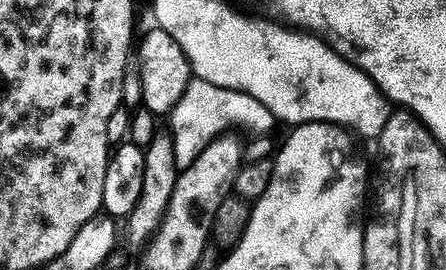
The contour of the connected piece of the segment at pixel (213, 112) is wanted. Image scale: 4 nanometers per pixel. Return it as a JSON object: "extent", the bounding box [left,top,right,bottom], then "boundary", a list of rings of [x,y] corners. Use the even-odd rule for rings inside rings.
{"extent":[170,77,274,169],"boundary":[[[195,77],[188,80],[178,105],[170,112],[171,119],[170,138],[174,147],[174,161],[180,169],[188,167],[190,161],[194,161],[194,157],[198,157],[198,153],[202,153],[202,149],[210,145],[210,141],[233,128],[230,126],[234,123],[248,123],[249,132],[252,133],[268,133],[274,126],[270,109],[266,109],[262,101],[241,91],[226,89],[222,85],[210,85],[210,81]]]}

